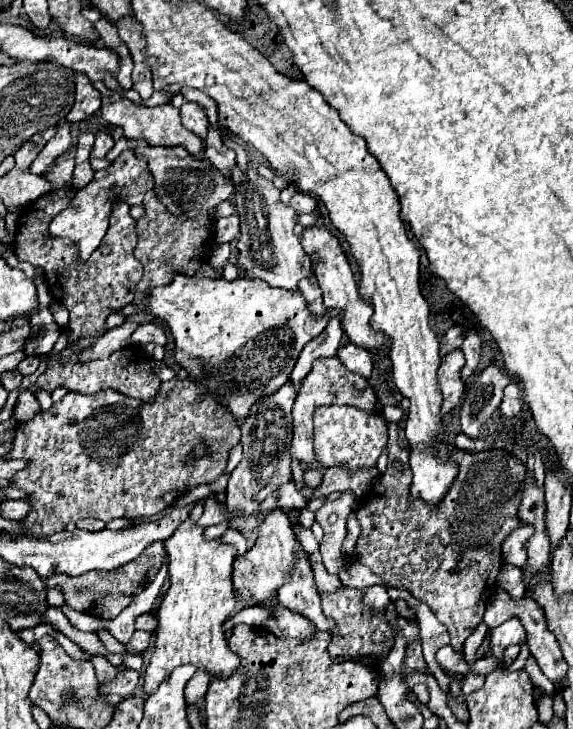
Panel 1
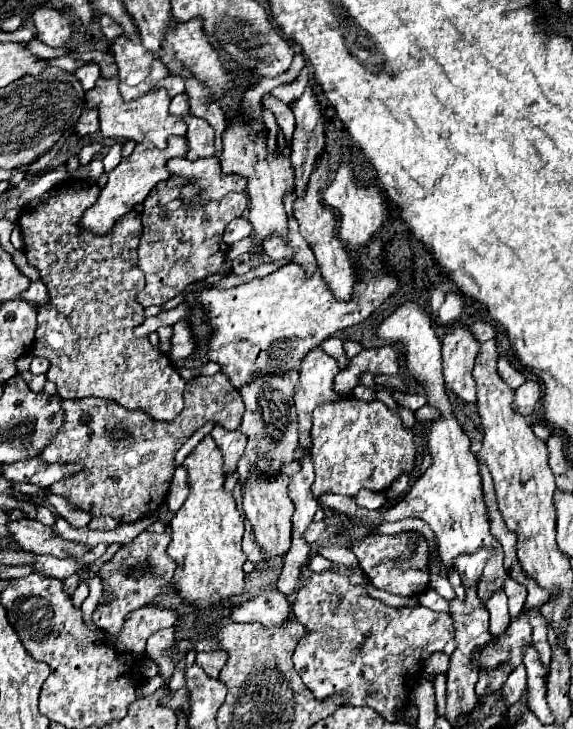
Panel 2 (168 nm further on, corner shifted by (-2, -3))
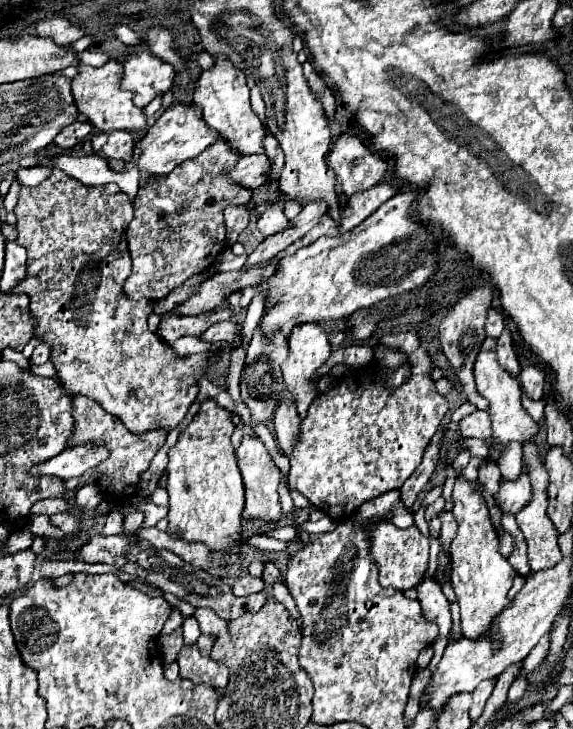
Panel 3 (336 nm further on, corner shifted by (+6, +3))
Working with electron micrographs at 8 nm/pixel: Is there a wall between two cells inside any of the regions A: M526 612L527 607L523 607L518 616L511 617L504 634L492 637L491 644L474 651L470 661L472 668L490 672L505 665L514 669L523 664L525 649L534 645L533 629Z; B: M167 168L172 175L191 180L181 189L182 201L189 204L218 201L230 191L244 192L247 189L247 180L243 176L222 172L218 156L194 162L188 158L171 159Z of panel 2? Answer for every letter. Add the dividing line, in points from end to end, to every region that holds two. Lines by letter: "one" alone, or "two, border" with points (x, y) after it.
A: one
B: one

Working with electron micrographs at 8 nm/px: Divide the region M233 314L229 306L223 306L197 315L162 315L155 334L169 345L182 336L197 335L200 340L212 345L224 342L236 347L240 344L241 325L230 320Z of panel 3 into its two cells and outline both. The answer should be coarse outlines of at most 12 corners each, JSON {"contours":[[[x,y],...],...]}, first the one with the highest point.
{"contours":[[[229,306],[197,315],[162,315],[155,334],[172,345],[228,321]],[[215,322],[197,337],[204,342],[240,344],[241,325]]]}

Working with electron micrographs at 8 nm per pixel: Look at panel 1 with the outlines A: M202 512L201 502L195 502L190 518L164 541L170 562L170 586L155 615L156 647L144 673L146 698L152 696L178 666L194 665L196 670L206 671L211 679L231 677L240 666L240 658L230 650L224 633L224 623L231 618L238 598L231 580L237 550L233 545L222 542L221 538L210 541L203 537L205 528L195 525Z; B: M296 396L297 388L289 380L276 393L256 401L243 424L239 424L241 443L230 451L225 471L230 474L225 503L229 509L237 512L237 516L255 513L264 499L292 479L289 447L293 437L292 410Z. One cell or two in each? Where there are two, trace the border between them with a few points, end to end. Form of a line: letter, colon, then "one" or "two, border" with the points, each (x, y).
A: one
B: two, border (241, 443), (242, 455), (231, 473)

